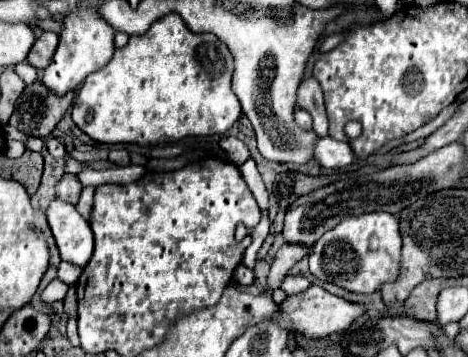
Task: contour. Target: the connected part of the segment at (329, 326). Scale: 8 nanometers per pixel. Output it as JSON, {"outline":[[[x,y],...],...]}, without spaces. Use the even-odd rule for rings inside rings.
{"outline":[[[311,286],[309,290],[301,292],[301,294],[287,296],[287,300],[279,306],[279,310],[283,312],[283,318],[277,318],[277,322],[287,330],[295,330],[295,332],[305,334],[307,338],[323,338],[331,332],[347,330],[359,316],[365,314],[363,304],[347,302],[345,298],[323,290],[321,286]]]}

